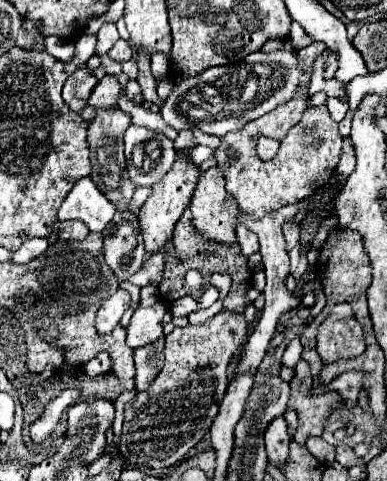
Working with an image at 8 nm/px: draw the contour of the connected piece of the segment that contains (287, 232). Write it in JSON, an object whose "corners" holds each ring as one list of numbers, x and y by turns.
{"corners":[[286,221,284,227,282,227,282,231,284,231,284,239,286,239,286,249,290,251,290,249,298,243,300,227,298,227,298,223,294,223,294,221]]}

